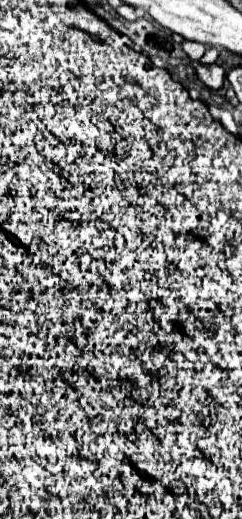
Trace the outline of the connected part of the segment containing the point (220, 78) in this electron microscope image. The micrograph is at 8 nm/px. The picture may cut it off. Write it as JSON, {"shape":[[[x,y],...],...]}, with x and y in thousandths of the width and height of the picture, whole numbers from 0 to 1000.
{"shape":[[[802,118],[802,133],[810,133],[810,141],[818,141],[818,152],[851,164],[851,168],[868,168],[876,175],[901,175],[901,171],[917,171],[917,160],[926,160],[926,148],[934,148],[934,137],[909,129],[909,125],[826,125],[818,118]]]}

